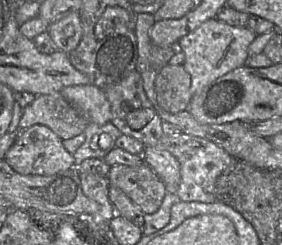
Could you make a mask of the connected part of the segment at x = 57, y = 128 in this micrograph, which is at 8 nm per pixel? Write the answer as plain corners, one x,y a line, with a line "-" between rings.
60,93
36,96
35,100
23,109
18,128
26,129
36,124
50,128
62,140
83,133
89,121

